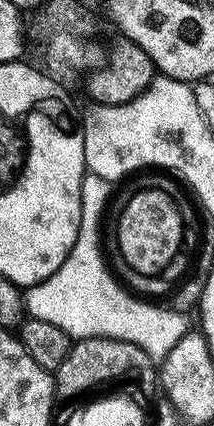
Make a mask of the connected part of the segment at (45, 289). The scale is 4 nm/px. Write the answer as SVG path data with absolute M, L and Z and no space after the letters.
M84 172L83 182L81 183L81 227L77 231L77 243L73 243L73 251L69 251L69 255L65 259L65 263L61 263L61 267L57 271L53 271L53 275L49 275L49 279L45 279L41 283L30 286L25 293L25 313L27 317L36 317L37 319L45 319L45 323L53 323L53 327L61 327L61 331L65 331L68 338L82 339L85 337L108 337L109 339L121 339L125 343L133 343L137 347L141 347L141 351L145 351L151 356L152 361L162 363L165 355L169 355L169 351L173 351L173 347L177 347L179 340L189 332L187 325L188 318L184 314L177 312L175 308L166 305L150 305L147 301L142 301L139 297L134 297L131 293L126 293L121 286L115 282L113 274L107 270L107 265L103 262L103 253L99 250L99 220L103 217L103 212L109 209L109 202L112 200L111 189L112 182L101 179L101 175L93 175L89 172Z

